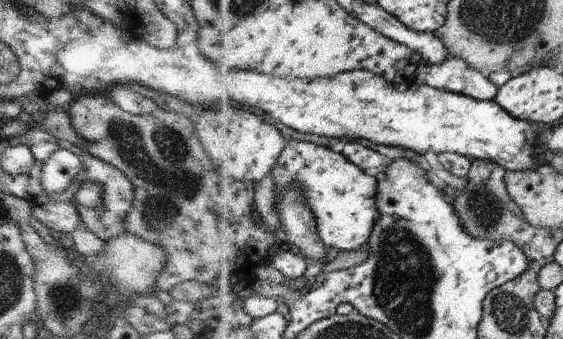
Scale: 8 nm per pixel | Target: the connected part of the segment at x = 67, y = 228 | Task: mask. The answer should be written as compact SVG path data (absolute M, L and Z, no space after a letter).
M48 202L33 207L34 219L51 230L72 234L80 225L81 218L77 203Z

